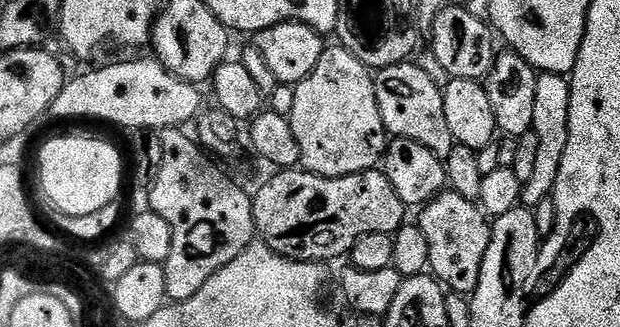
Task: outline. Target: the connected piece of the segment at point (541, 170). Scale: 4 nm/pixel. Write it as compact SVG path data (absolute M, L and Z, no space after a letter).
M541 73L537 76L534 98L534 118L531 131L536 135L536 155L531 177L522 184L521 205L536 209L553 192L559 166L567 149L570 135L570 85L564 74Z

